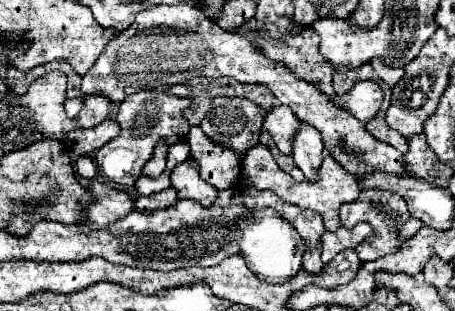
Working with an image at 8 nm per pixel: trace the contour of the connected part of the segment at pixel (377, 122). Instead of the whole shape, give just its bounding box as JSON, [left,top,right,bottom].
[367,85,407,153]

